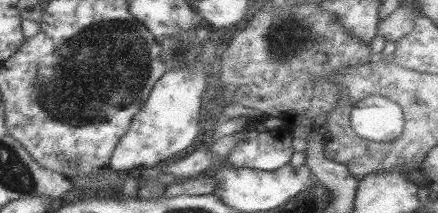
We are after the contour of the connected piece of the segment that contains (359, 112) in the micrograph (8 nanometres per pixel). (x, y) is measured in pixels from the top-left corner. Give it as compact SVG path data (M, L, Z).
M366 96L357 102L348 116L351 131L361 139L377 143L393 141L404 125L402 110L380 96Z

